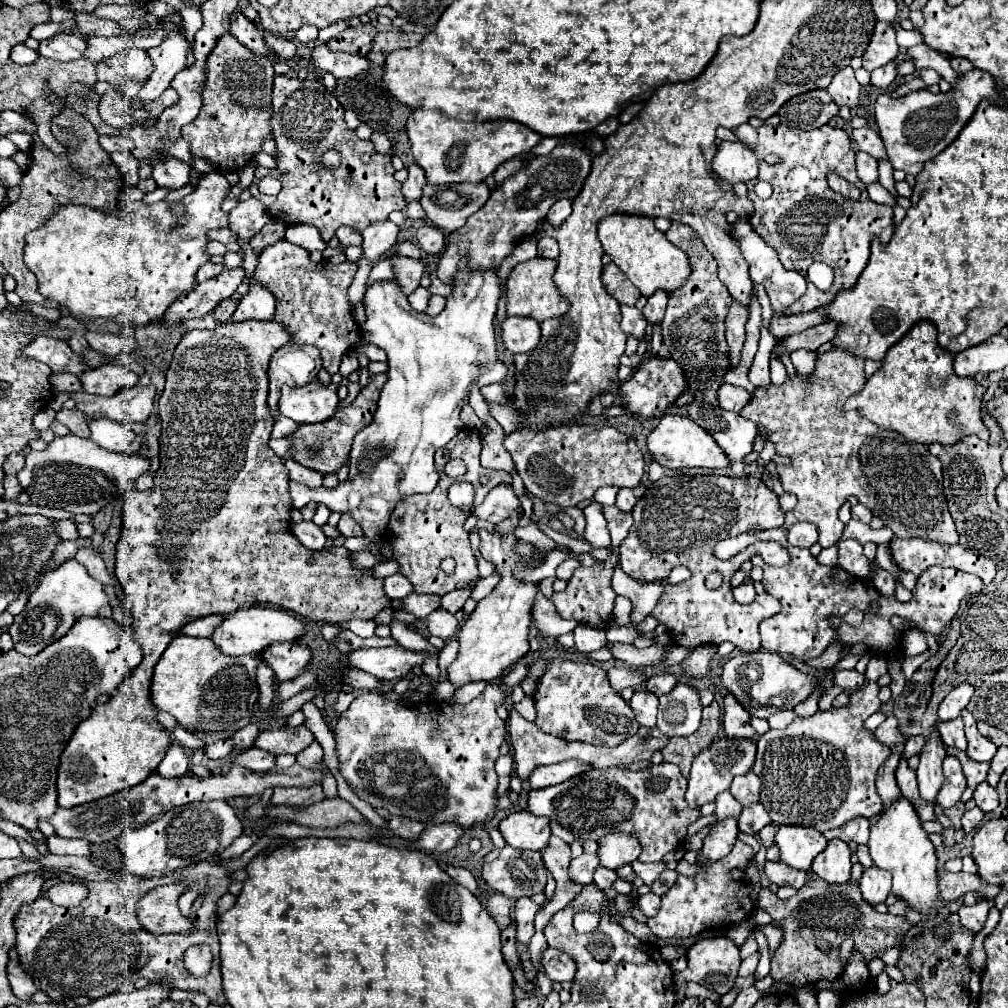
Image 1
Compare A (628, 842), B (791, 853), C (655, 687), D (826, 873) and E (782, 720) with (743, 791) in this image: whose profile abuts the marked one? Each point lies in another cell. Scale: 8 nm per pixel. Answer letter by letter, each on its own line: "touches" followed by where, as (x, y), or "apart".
A: apart
B: apart
C: apart
D: apart
E: apart

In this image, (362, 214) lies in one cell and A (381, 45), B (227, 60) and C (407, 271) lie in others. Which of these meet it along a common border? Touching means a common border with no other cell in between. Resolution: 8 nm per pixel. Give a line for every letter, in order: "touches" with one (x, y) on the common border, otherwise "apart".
A: apart
B: touches (271, 105)
C: apart

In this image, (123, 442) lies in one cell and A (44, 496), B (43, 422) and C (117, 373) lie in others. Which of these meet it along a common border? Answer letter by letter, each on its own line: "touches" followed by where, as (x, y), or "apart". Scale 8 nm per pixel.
A: touches (110, 450)
B: apart
C: apart

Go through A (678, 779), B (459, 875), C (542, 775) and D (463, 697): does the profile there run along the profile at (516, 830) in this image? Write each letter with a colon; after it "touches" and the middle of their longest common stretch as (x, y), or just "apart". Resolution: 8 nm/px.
A: touches (543, 816)
B: apart
C: apart
D: apart

